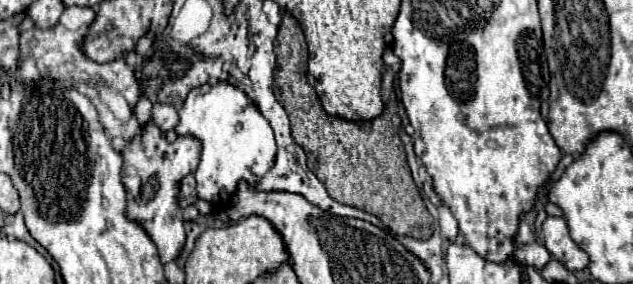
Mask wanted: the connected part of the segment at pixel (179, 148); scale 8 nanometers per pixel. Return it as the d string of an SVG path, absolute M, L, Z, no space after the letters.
M148 122L140 126L138 134L128 142L122 166L122 182L128 190L128 218L136 220L152 238L158 248L162 264L176 260L180 248L184 246L186 232L180 218L180 182L186 174L196 172L200 164L202 144L194 136L178 136L174 144L166 142L166 134L154 124Z

